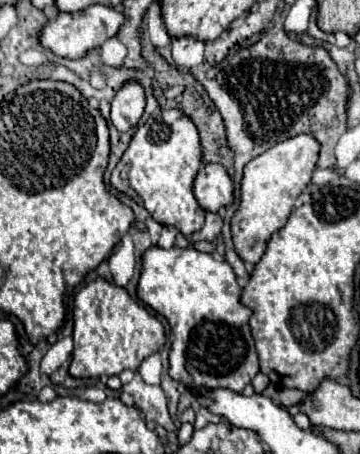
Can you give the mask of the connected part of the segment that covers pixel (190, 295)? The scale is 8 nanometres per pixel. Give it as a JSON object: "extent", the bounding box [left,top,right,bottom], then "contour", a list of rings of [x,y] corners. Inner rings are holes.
{"extent":[137,246,259,392],"contour":[[[151,246],[141,256],[141,276],[137,284],[137,296],[153,308],[157,314],[165,316],[173,330],[173,358],[169,354],[169,376],[183,382],[189,390],[197,386],[209,388],[229,388],[241,392],[253,376],[259,372],[259,358],[255,352],[255,342],[249,330],[251,310],[239,302],[241,288],[237,286],[233,268],[227,262],[215,260],[211,254],[199,252],[195,248],[159,248]]]}

